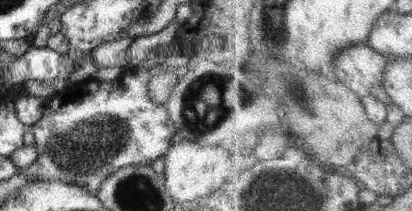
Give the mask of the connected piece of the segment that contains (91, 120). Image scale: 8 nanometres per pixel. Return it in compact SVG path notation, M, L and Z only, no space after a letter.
M162 62L150 67L129 66L113 81L94 79L83 83L76 82L48 97L42 118L31 125L38 152L36 161L26 168L18 168L18 172L25 173L33 181L42 179L74 183L96 194L100 184L120 168L140 164L150 166L153 161L162 158L171 146L172 134L177 130L170 121L165 105L153 103L148 92L150 79L162 74L162 67Z

